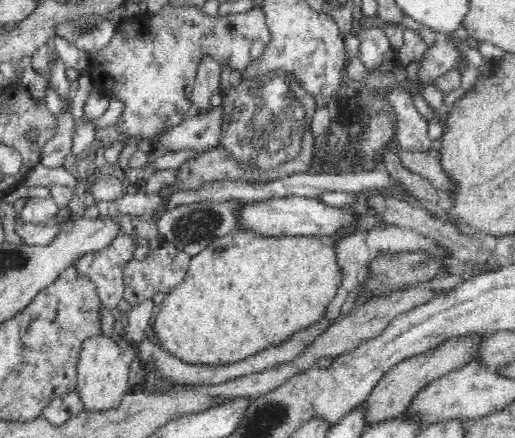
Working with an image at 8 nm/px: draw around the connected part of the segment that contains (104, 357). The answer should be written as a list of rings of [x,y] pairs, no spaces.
[[[104,332],[83,340],[77,363],[77,388],[84,410],[107,410],[115,408],[132,390],[128,385],[131,357]]]

